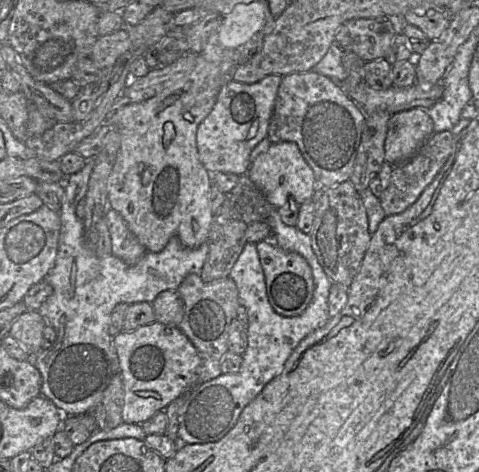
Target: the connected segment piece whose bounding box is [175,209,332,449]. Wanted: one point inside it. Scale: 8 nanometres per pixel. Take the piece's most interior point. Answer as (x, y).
(212, 409)

